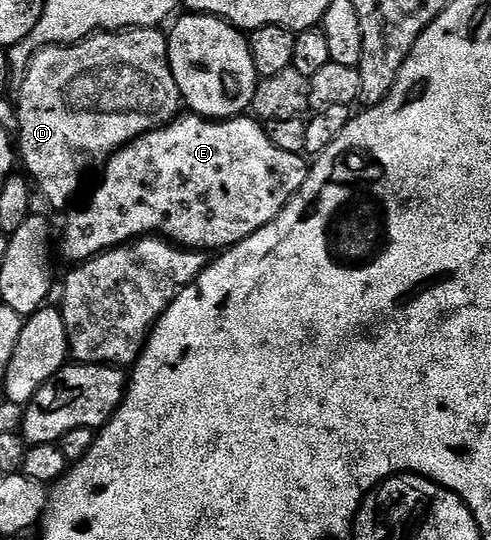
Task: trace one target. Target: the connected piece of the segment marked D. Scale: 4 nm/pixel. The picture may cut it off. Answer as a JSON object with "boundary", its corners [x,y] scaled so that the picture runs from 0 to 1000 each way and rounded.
{"boundary":[[[312,48],[202,59],[145,85],[94,85],[61,107],[61,124],[41,159],[33,278],[43,306],[45,300],[53,306],[51,320],[65,331],[75,357],[126,391],[145,380],[141,374],[157,363],[167,335],[189,315],[206,317],[248,270],[354,224],[375,196],[342,111],[340,65]]]}

